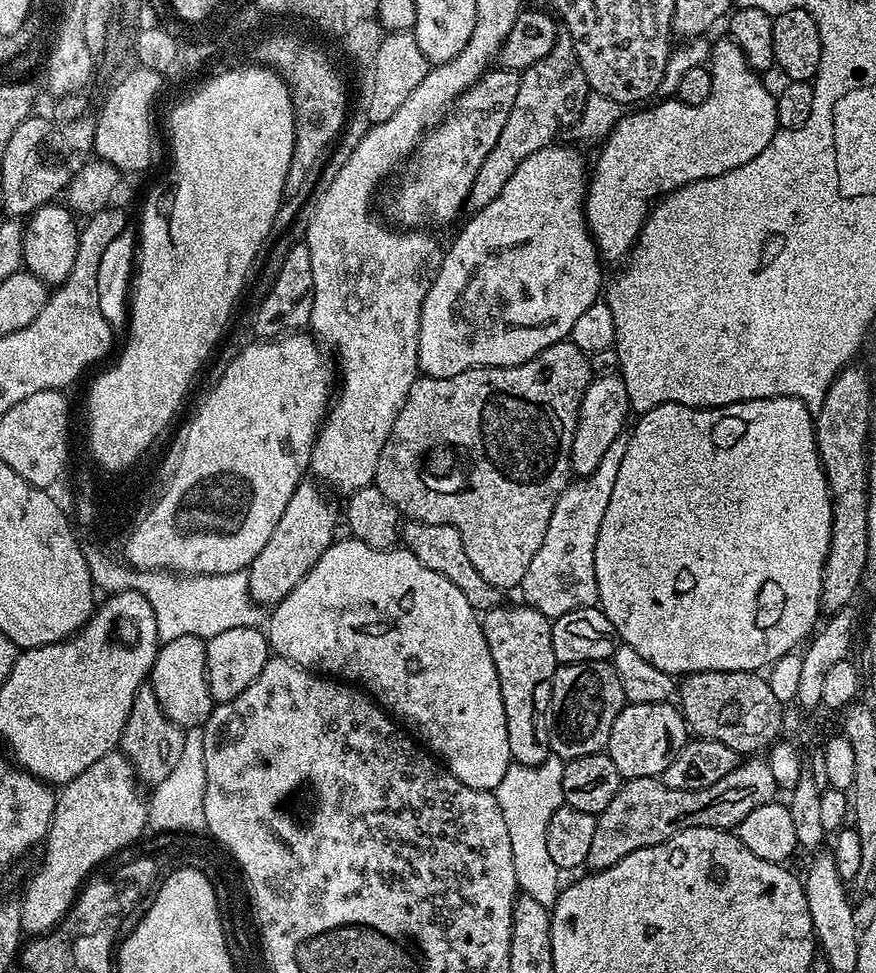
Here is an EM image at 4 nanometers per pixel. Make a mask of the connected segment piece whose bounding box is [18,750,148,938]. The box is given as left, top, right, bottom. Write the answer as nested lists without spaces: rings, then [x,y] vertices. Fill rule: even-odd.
[[[119,750],[107,752],[102,758],[98,758],[98,762],[94,762],[94,766],[82,770],[78,778],[74,778],[59,789],[52,825],[42,844],[44,861],[41,862],[40,869],[33,874],[32,881],[25,886],[24,897],[19,897],[18,900],[21,908],[21,926],[29,937],[40,938],[53,931],[72,909],[80,895],[80,889],[84,887],[89,877],[105,862],[111,861],[113,859],[111,856],[115,852],[130,847],[143,832],[146,832],[148,800],[145,793],[143,796],[140,791],[142,785],[136,778],[136,771],[132,769],[132,764],[125,758],[124,753]]]

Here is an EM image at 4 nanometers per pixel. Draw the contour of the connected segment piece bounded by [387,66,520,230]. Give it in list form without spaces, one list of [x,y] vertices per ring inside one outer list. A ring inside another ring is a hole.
[[[499,66],[493,67],[456,99],[456,103],[435,128],[425,132],[407,165],[406,180],[397,186],[388,204],[387,219],[393,225],[404,230],[437,230],[443,224],[450,223],[460,211],[465,211],[470,186],[474,186],[474,178],[478,178],[478,170],[482,170],[486,154],[494,150],[494,142],[498,142],[498,134],[502,134],[502,126],[506,126],[506,118],[510,118],[510,106],[514,106],[514,98],[518,98],[519,81],[520,73]]]

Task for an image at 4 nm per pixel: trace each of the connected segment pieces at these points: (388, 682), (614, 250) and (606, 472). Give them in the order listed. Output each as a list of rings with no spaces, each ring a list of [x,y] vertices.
[[[351,538],[333,542],[322,554],[322,558],[318,558],[310,574],[306,574],[306,578],[302,578],[302,582],[298,582],[298,586],[294,586],[294,590],[290,590],[290,594],[286,594],[286,598],[282,598],[271,612],[266,620],[266,635],[269,649],[275,655],[292,660],[298,667],[306,668],[310,672],[323,674],[328,678],[339,678],[353,686],[359,686],[401,725],[408,726],[408,723],[412,723],[416,727],[415,735],[427,745],[431,755],[438,758],[439,763],[443,764],[454,778],[466,782],[466,786],[492,792],[500,785],[502,778],[506,778],[506,770],[514,761],[510,754],[510,738],[506,738],[506,710],[502,702],[502,690],[498,686],[494,658],[490,658],[477,609],[472,608],[470,602],[466,602],[466,594],[462,594],[462,590],[458,590],[458,586],[454,586],[450,578],[430,570],[430,566],[422,566],[422,562],[418,562],[418,558],[414,558],[414,554],[410,554],[403,546],[389,549],[371,548],[362,541]]]
[[[731,38],[723,39],[712,48],[712,81],[710,98],[706,98],[706,102],[690,106],[669,98],[653,108],[644,106],[640,108],[641,112],[621,115],[599,145],[600,157],[596,160],[596,168],[594,164],[591,169],[588,195],[584,198],[584,217],[588,220],[588,230],[596,241],[596,248],[605,261],[623,261],[631,253],[653,202],[695,180],[714,178],[738,166],[746,166],[746,162],[750,162],[750,158],[758,158],[758,154],[766,150],[770,138],[774,138],[778,130],[778,110],[773,89],[768,89],[760,81],[763,80],[761,73],[749,66],[740,47]]]
[[[623,435],[614,438],[614,443],[607,448],[602,462],[598,462],[598,470],[594,470],[592,476],[573,479],[568,487],[562,490],[554,506],[554,514],[550,514],[550,526],[546,526],[546,538],[542,538],[542,546],[538,546],[538,554],[534,554],[526,570],[526,578],[519,586],[519,591],[524,592],[523,603],[530,608],[536,608],[546,617],[555,618],[570,610],[591,608],[599,601],[598,582],[594,574],[594,546],[598,542],[598,526],[602,526],[606,505],[610,502],[614,482],[618,479],[618,466],[622,466],[622,454],[626,454],[626,439]]]

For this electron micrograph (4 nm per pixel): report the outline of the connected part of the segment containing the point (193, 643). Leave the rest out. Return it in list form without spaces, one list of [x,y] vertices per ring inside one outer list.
[[[196,636],[163,641],[152,667],[150,687],[154,690],[154,696],[158,698],[158,704],[162,706],[166,718],[185,730],[203,726],[214,707],[206,678],[205,641]]]

